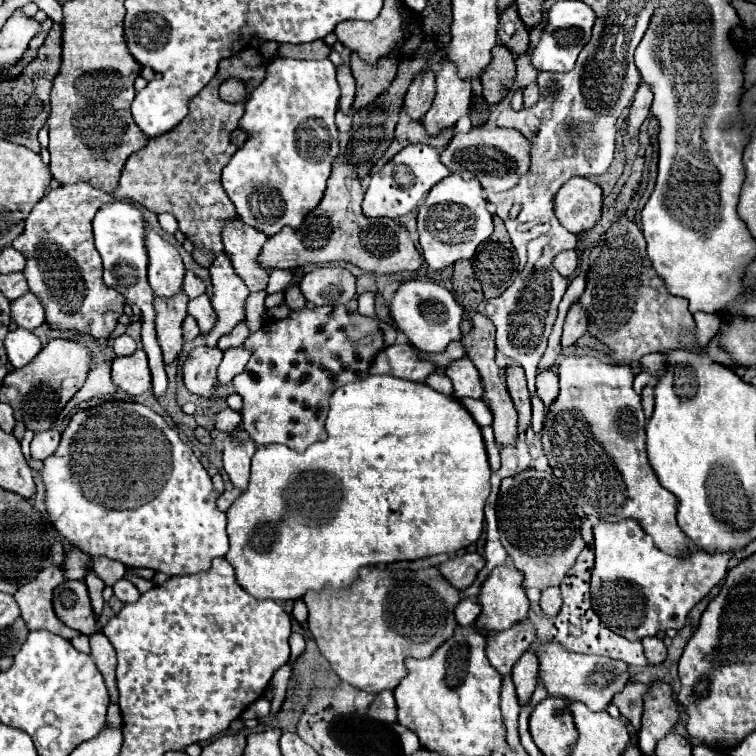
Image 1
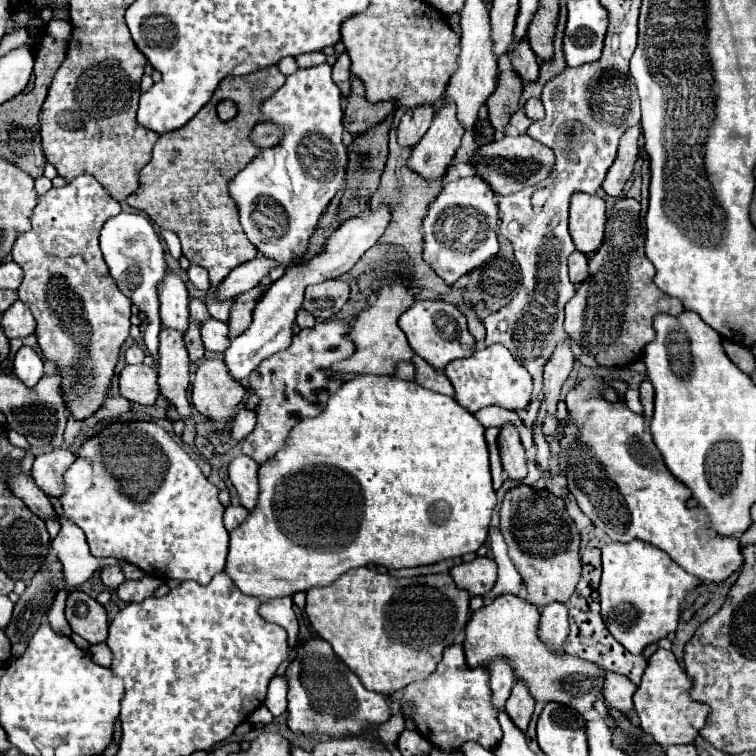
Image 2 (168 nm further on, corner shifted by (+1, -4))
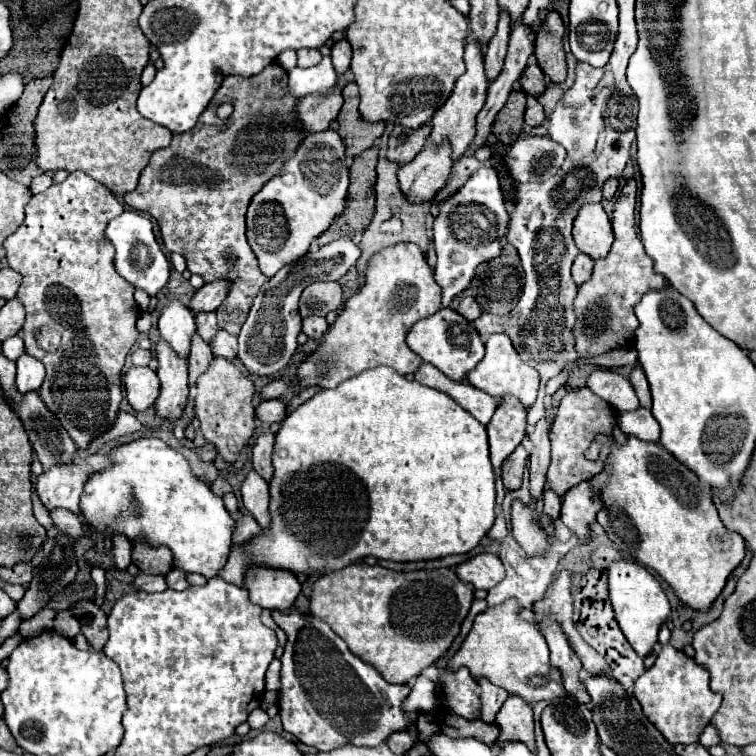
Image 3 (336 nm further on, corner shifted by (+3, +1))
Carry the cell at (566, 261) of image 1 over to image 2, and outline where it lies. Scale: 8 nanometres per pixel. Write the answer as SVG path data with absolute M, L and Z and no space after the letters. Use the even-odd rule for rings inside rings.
M575 251L569 257L569 277L573 283L583 283L589 277L589 269L587 269L587 257L579 251Z

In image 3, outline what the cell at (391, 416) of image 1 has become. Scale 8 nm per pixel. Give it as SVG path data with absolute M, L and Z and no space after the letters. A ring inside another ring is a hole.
M377 366L373 370L365 370L341 382L337 388L319 390L313 398L309 398L299 408L289 412L275 438L273 470L275 472L269 482L269 492L271 492L271 504L269 504L271 524L269 526L271 528L261 530L261 534L253 536L245 544L233 546L227 564L219 572L223 580L235 586L245 584L245 576L249 568L253 566L311 576L317 572L325 574L325 572L343 570L345 566L365 556L375 556L379 560L393 560L393 562L413 562L413 560L435 560L449 554L467 554L481 542L481 538L489 532L489 528L495 522L495 476L489 462L489 444L487 444L485 426L481 426L471 414L467 414L467 410L463 410L447 394L433 390L429 386L423 386L415 380L403 378L389 366Z

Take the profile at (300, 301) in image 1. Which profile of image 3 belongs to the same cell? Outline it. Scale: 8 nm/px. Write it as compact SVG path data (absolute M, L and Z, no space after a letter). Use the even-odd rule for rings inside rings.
M307 316L307 318L303 318L303 332L309 338L321 338L327 328L329 328L329 324L321 316Z

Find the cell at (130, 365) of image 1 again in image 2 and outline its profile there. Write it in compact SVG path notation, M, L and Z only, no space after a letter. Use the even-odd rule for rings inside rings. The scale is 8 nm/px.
M127 365L119 375L119 391L125 399L133 403L155 405L159 397L155 367Z

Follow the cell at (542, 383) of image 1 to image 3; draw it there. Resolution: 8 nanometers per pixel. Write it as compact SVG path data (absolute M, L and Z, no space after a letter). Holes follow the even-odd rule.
M579 388L579 390L567 392L557 408L553 428L549 434L549 438L551 438L551 464L549 464L549 472L547 472L547 482L549 482L547 486L553 488L559 496L563 496L575 484L601 472L603 460L607 458L609 448L605 446L601 450L601 458L597 462L585 460L583 452L589 448L595 434L599 434L599 432L611 434L613 424L615 424L615 408L609 402L605 402L603 398L599 398L597 394L593 394L589 388Z

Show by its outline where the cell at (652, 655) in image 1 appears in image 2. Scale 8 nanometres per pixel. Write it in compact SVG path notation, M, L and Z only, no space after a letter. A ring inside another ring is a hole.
M657 649L653 653L653 657L649 659L649 665L643 673L643 679L633 695L633 703L635 703L635 711L639 713L643 731L651 733L663 749L669 745L693 743L699 737L699 731L703 729L703 725L711 713L711 707L691 699L691 695L689 695L691 687L693 687L693 681L681 669L673 651Z

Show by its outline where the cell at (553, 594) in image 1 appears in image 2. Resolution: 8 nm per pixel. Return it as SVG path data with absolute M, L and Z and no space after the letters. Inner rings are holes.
M551 603L543 609L539 619L539 637L557 655L565 653L565 643L569 635L567 607L563 603Z

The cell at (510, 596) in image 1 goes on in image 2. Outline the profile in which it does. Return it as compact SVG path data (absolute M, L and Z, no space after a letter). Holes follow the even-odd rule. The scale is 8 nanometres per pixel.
M503 595L491 601L489 605L477 609L465 629L465 657L467 667L485 667L497 657L505 659L515 679L525 683L531 697L541 703L557 701L563 705L573 707L579 713L585 713L593 707L593 701L601 695L603 687L603 675L601 667L589 661L583 661L575 655L555 655L549 653L549 649L543 645L543 641L537 635L539 625L539 611L535 605L529 605L527 601L519 599L517 595Z

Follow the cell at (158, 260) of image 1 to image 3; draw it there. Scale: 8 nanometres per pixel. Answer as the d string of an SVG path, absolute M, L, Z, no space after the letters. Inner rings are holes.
M169 298L169 302L163 306L159 316L161 338L167 340L179 356L187 358L189 342L195 330L197 328L195 328L193 312L179 298Z

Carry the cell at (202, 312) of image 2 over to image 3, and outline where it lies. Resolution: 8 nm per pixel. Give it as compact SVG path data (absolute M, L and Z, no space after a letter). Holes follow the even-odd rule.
M201 312L201 314L195 314L195 324L197 324L199 336L201 336L205 342L209 342L209 340L213 338L213 334L219 330L215 312Z

